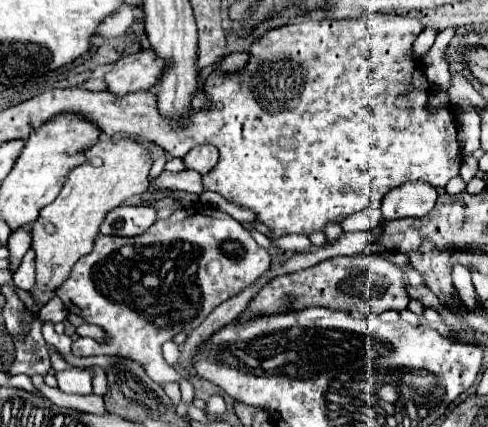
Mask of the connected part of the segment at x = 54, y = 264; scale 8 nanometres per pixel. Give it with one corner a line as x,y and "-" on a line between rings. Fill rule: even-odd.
102,136
96,146
84,152
84,156
84,164
68,174
58,198
42,208
38,220
32,226
32,248
36,252
36,284
30,290
34,306
26,310
28,314
38,312
54,296
56,288
60,288
66,278
70,278
70,270
78,262
78,258
92,252
94,240
106,214
120,206
126,198
146,192
150,186
150,150
134,138

